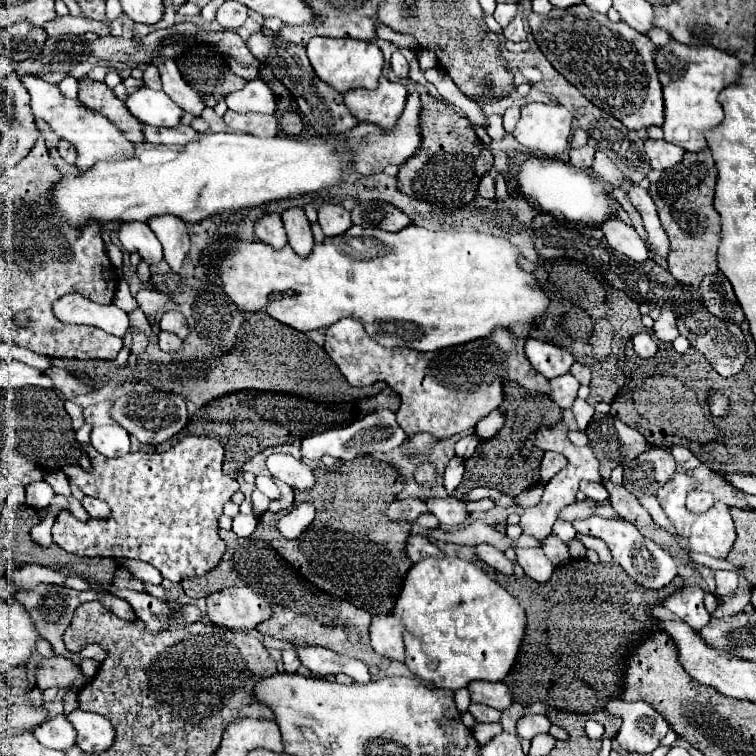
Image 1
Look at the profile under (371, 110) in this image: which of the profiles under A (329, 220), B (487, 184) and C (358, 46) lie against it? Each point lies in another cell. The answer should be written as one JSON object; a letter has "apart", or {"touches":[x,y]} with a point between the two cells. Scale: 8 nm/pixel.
{"A":"apart","B":"apart","C":{"touches":[364,88]}}

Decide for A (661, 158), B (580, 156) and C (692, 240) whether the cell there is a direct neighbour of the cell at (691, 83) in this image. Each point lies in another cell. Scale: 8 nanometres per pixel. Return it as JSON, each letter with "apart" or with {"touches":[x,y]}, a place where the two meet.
{"A":{"touches":[675,144]},"B":"apart","C":{"touches":[696,151]}}

